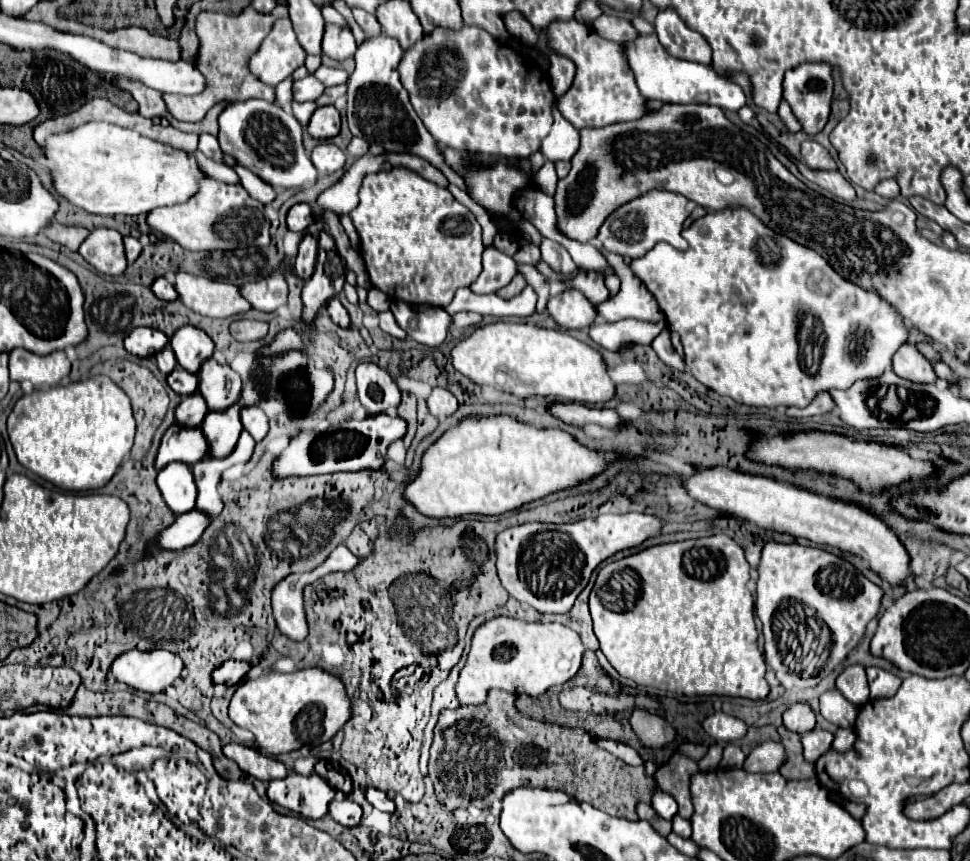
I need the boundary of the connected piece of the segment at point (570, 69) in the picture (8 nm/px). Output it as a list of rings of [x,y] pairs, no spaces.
[[[554,53],[550,55],[550,85],[552,85],[552,91],[554,91],[554,97],[558,99],[560,95],[564,95],[568,89],[570,89],[570,83],[574,79],[574,63],[570,59],[564,59],[564,57],[556,57]]]

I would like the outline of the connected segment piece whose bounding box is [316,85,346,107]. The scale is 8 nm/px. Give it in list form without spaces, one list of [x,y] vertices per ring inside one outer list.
[[[334,85],[334,87],[326,87],[324,89],[324,95],[320,95],[316,99],[316,105],[322,107],[322,105],[332,105],[340,95],[346,93],[346,85]]]

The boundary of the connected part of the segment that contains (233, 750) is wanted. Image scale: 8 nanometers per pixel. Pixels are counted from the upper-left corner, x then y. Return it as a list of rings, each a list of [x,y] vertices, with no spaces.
[[[230,743],[230,745],[224,745],[224,755],[228,759],[236,761],[244,773],[248,773],[260,781],[272,781],[272,779],[284,779],[286,777],[284,763],[280,763],[274,757],[266,757],[266,755],[250,749],[250,747]]]

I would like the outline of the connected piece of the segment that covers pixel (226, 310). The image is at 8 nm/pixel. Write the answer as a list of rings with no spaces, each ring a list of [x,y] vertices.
[[[178,271],[174,289],[178,289],[178,299],[192,309],[194,313],[202,313],[202,307],[208,307],[208,317],[234,317],[250,311],[250,303],[240,295],[238,287],[232,283],[222,283],[216,279],[192,275]]]

